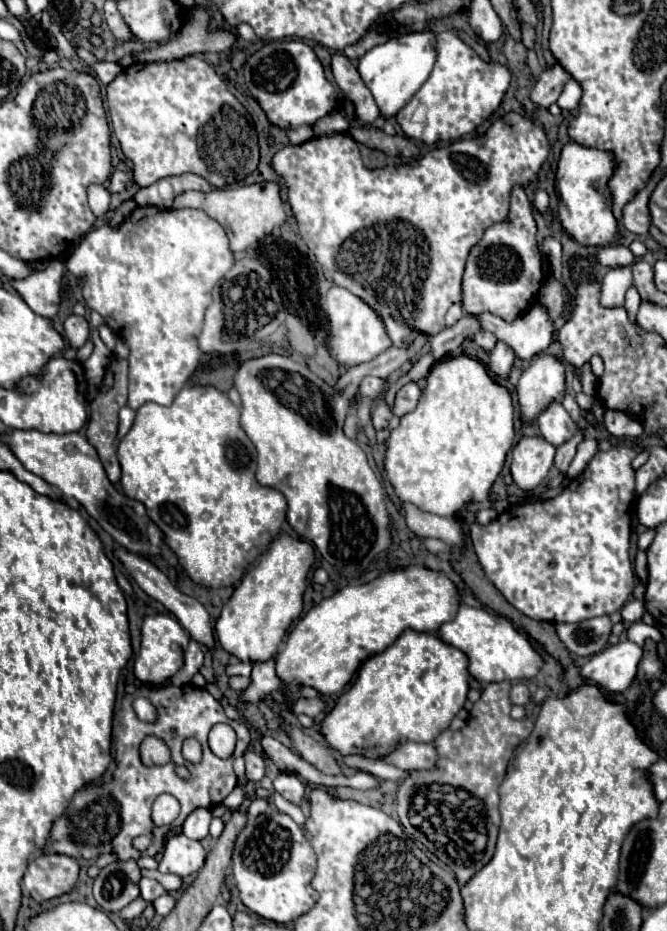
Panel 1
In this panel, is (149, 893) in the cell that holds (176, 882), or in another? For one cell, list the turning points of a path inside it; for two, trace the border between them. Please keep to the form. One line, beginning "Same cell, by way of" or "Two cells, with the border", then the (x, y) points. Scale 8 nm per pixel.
Two cells, with the border (142, 876), (151, 879), (156, 879), (165, 888), (166, 892)

